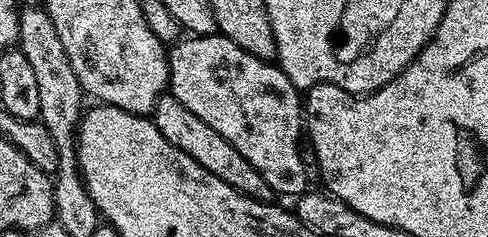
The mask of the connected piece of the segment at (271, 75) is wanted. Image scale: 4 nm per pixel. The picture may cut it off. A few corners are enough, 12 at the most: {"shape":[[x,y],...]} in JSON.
{"shape":[[220,35],[168,50],[172,97],[296,199],[303,97]]}

